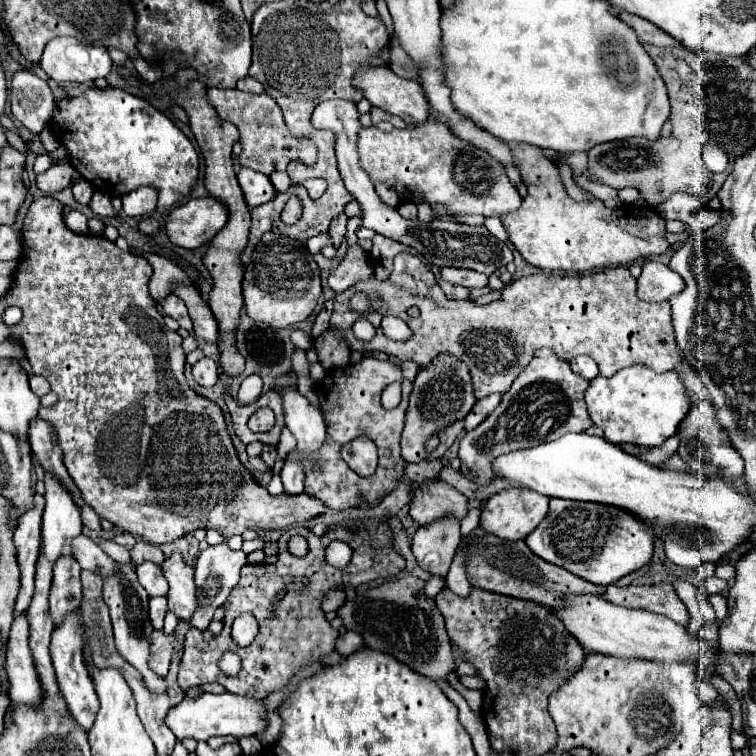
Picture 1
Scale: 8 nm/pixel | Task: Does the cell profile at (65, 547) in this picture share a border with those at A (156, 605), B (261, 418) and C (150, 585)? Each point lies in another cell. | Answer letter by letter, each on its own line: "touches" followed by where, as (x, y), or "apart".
A: apart
B: apart
C: apart

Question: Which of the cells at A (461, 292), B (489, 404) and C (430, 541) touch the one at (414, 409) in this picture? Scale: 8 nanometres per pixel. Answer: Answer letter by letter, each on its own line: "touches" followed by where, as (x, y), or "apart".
A: apart
B: touches (471, 409)
C: apart

